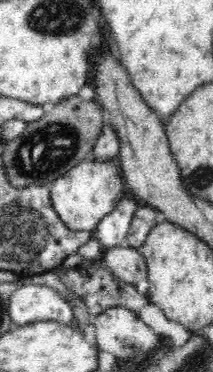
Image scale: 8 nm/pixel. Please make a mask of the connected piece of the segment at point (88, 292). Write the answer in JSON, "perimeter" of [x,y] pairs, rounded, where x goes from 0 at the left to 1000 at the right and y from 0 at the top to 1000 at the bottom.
{"perimeter":[[[282,715],[258,720],[254,728],[263,728],[263,737],[329,782],[390,804],[418,831],[418,847],[455,849],[469,839],[526,823],[582,823],[648,844],[657,836],[676,836],[676,825],[704,820],[704,801],[695,801],[690,790],[648,788],[634,766],[563,755],[526,731],[493,720],[380,723],[357,718],[305,723]]]}

